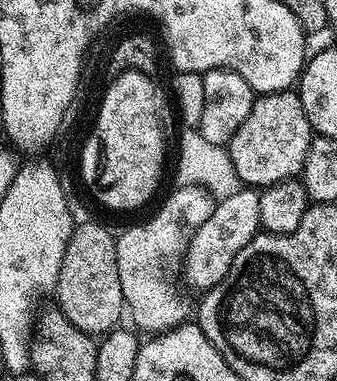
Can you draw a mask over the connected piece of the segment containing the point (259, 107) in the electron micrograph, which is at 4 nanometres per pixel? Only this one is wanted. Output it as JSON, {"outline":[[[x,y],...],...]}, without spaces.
{"outline":[[[297,90],[273,91],[255,98],[252,113],[244,117],[244,125],[231,137],[228,152],[239,180],[251,188],[261,189],[301,176],[311,138],[312,128]]]}

